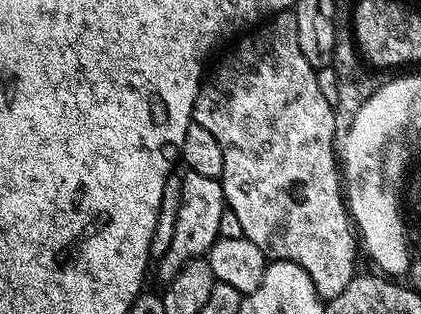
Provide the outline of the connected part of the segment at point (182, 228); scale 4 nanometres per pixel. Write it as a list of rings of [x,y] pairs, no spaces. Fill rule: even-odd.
[[[187,172],[182,178],[180,211],[176,215],[176,231],[172,231],[172,247],[157,262],[159,282],[171,281],[189,261],[205,258],[218,240],[220,215],[226,208],[226,196],[219,179],[208,179],[208,175]]]

